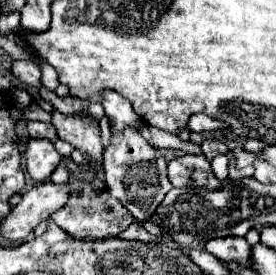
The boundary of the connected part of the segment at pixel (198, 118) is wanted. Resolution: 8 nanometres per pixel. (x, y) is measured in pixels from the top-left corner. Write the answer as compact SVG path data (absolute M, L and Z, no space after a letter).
M195 113L191 119L189 119L189 129L191 131L207 131L207 133L217 133L217 131L231 131L231 127L219 119L213 119L205 113Z

